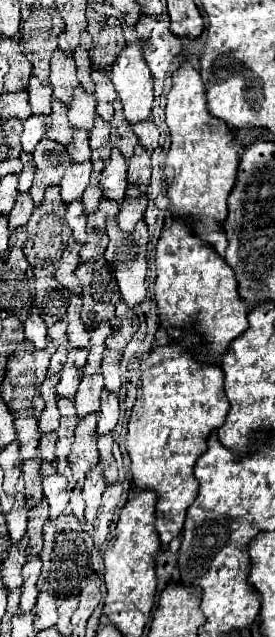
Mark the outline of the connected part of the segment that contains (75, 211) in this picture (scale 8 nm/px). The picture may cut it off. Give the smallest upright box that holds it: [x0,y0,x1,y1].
[66,199,88,243]

